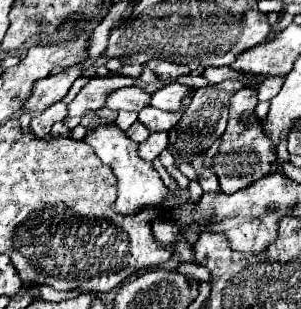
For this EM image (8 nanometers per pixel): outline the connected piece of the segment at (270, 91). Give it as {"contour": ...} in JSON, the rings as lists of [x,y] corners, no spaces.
{"contour":[[[269,77],[269,79],[261,81],[261,83],[257,83],[257,87],[259,87],[259,95],[257,97],[259,97],[259,101],[273,99],[279,93],[281,85],[283,85],[283,77]]]}

